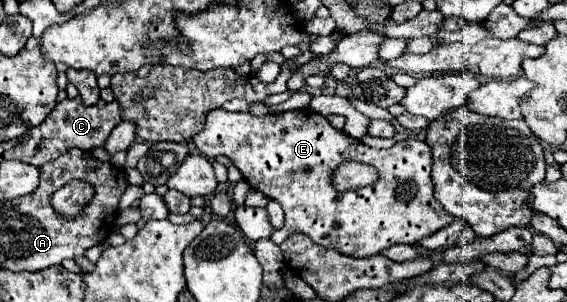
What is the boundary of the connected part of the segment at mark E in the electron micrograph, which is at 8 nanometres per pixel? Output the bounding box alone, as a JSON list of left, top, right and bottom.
[192,109,454,257]

